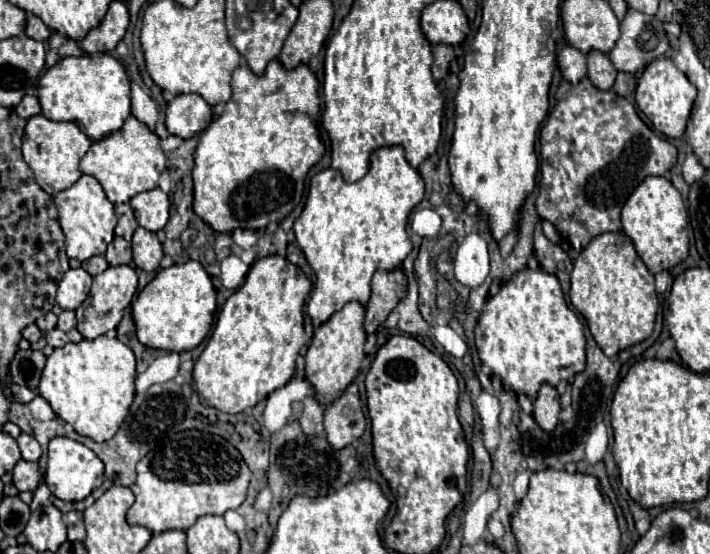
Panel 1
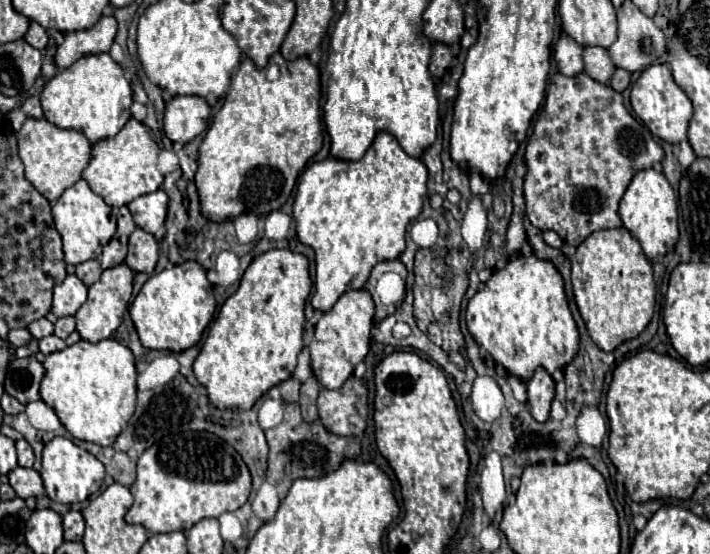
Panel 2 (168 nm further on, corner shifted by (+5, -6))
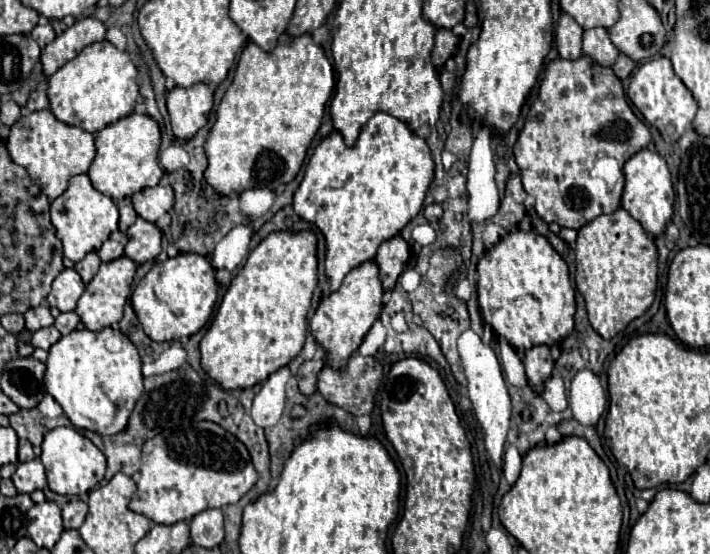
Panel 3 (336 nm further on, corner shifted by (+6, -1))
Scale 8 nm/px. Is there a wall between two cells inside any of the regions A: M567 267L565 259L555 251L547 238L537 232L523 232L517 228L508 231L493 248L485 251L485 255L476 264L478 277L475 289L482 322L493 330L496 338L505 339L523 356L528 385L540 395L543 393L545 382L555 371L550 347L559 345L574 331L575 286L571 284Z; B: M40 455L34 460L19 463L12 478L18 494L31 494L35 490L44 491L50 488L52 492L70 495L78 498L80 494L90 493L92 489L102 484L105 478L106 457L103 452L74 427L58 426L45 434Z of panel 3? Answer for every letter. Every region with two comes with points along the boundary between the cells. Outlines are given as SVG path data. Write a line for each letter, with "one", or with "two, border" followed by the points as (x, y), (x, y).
A: two, border (550, 346), (547, 344), (534, 345), (523, 355)
B: two, border (39, 456), (45, 471), (48, 486)

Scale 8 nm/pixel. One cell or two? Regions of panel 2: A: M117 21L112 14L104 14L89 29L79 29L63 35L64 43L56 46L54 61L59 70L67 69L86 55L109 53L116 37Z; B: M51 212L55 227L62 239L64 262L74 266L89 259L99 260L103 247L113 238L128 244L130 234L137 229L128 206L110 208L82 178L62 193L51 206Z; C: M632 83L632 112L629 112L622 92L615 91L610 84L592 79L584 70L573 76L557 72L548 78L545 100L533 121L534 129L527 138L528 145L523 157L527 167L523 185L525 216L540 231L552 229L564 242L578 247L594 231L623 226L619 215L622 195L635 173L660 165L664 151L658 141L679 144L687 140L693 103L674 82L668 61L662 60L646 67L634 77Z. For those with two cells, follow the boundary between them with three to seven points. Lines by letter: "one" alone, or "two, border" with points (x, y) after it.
A: one
B: two, border (114, 209), (113, 213), (116, 217), (115, 237)
C: two, border (630, 112), (645, 126), (658, 140)

